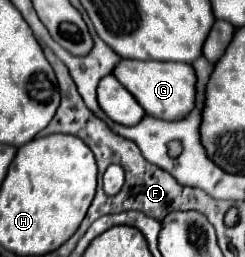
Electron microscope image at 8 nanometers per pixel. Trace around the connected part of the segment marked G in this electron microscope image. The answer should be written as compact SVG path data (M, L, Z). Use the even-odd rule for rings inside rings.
M125 60L117 62L113 68L113 76L135 96L135 100L143 106L143 110L161 120L179 120L195 106L195 72L191 64L185 62L139 62Z

